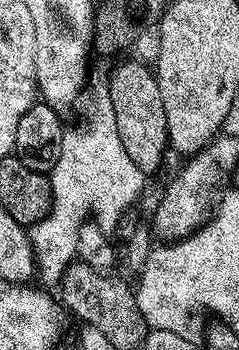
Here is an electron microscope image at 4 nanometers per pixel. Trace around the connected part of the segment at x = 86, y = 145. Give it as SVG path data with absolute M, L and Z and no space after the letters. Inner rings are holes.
M107 93L101 96L93 96L93 105L87 111L87 123L89 127L66 128L63 135L63 151L55 163L55 167L48 174L49 181L53 185L53 206L43 220L28 230L29 242L33 244L33 259L36 272L41 273L45 281L60 282L66 269L77 257L77 244L81 238L81 230L86 228L89 216L93 216L96 228L112 231L117 225L117 212L125 210L133 204L143 189L145 175L127 156L123 141L119 136L118 123L115 118L115 107Z

